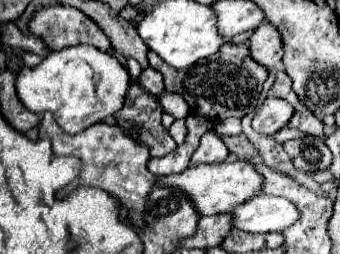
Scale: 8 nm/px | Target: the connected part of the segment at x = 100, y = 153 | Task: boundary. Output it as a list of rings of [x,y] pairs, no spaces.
[[[44,112],[42,116],[42,124],[40,124],[40,136],[50,136],[52,138],[52,150],[56,156],[74,156],[78,160],[82,160],[82,174],[80,180],[84,186],[96,186],[102,188],[106,192],[110,192],[112,196],[120,198],[122,204],[130,210],[130,222],[134,226],[144,226],[144,202],[148,202],[148,194],[152,192],[152,188],[156,186],[156,176],[152,176],[152,172],[148,170],[148,146],[140,146],[130,134],[124,134],[124,130],[120,130],[120,126],[110,126],[110,124],[96,124],[90,126],[88,130],[80,132],[80,134],[66,134],[64,130],[60,130],[60,126],[56,124],[54,116]]]

